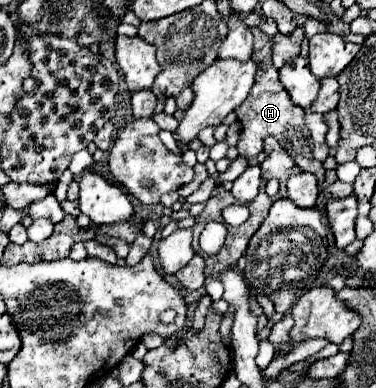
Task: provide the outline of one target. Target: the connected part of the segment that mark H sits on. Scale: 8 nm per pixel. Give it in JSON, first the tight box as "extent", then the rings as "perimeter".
{"extent":[236,28,324,182],"perimeter":[[[252,28],[254,34],[254,60],[258,64],[258,72],[256,72],[256,82],[254,88],[250,92],[250,96],[236,108],[236,116],[238,122],[242,126],[240,132],[240,142],[238,142],[238,154],[248,158],[250,164],[258,164],[256,156],[260,154],[262,142],[266,136],[274,136],[280,146],[294,158],[296,166],[302,168],[304,172],[312,172],[318,182],[324,182],[324,166],[312,156],[312,140],[310,140],[310,130],[304,124],[304,114],[306,110],[296,106],[292,102],[292,98],[288,96],[288,92],[282,88],[280,80],[278,80],[278,70],[270,64],[270,36],[266,36],[264,32],[260,32],[260,28]]]}

